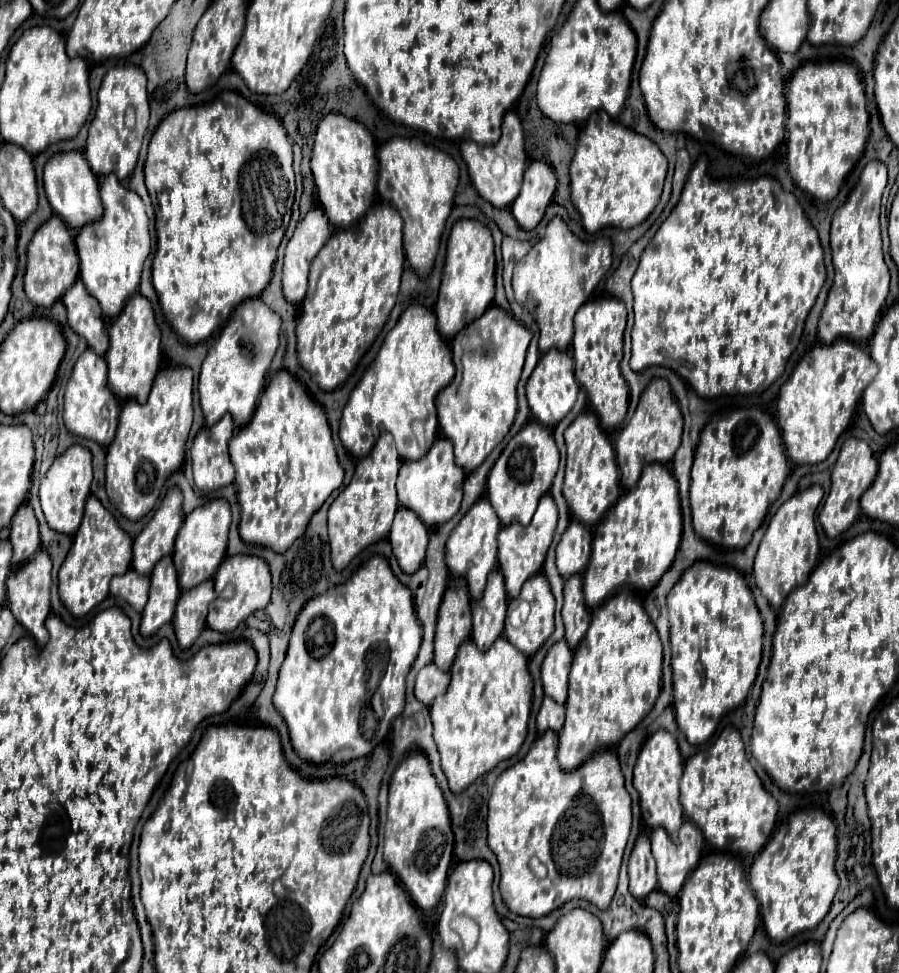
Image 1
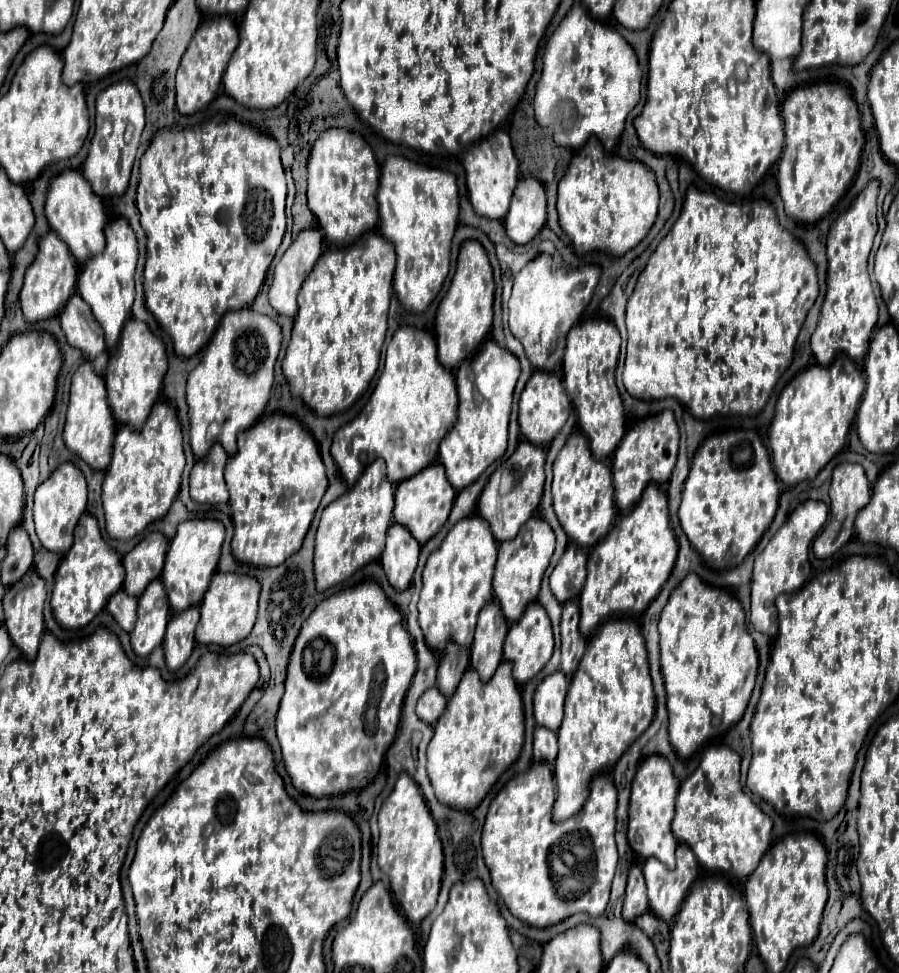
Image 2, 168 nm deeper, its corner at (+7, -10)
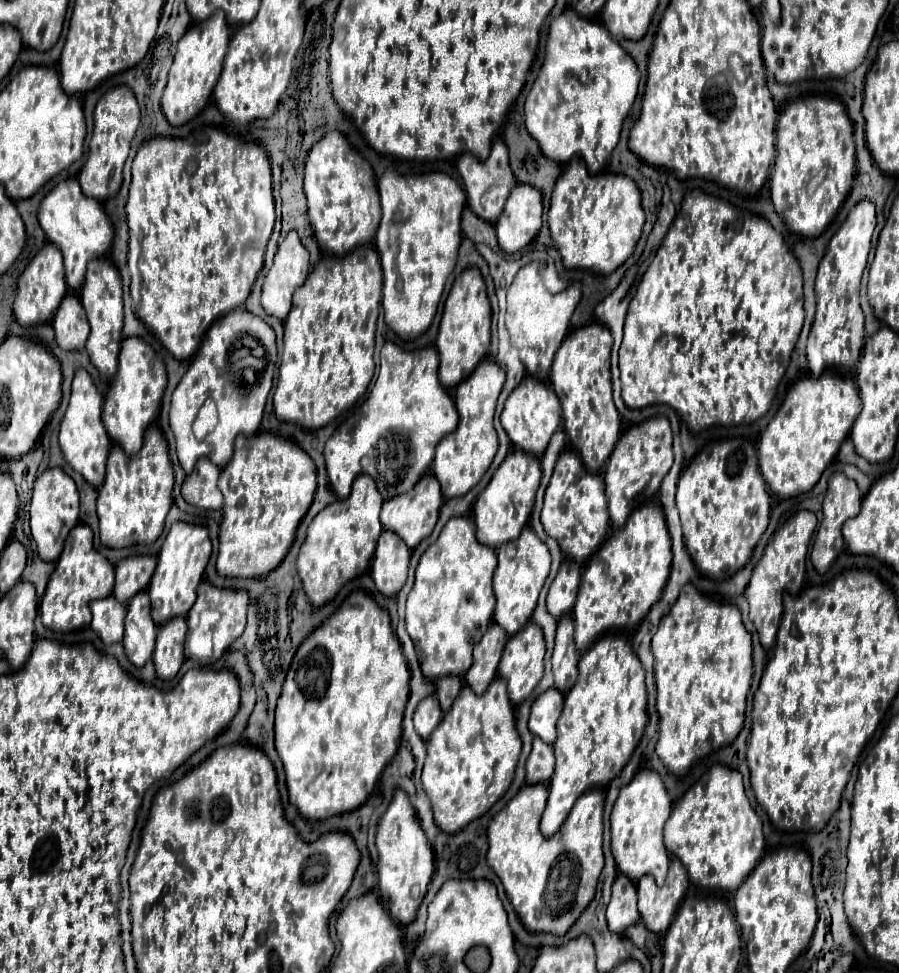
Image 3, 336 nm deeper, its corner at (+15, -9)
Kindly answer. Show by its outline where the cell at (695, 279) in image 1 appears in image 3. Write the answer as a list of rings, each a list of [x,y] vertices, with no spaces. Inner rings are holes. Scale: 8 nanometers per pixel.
[[[692,191],[684,197],[680,215],[674,219],[668,235],[664,237],[662,247],[658,249],[656,257],[652,259],[648,271],[644,273],[638,291],[634,299],[630,301],[626,323],[624,323],[624,339],[620,347],[620,381],[622,381],[622,399],[628,409],[644,409],[648,405],[666,403],[678,411],[682,421],[688,425],[692,433],[698,433],[712,425],[742,425],[742,423],[754,423],[760,419],[772,405],[772,399],[776,395],[778,383],[782,381],[790,355],[794,351],[794,345],[798,341],[800,329],[804,325],[804,293],[802,293],[802,273],[796,257],[790,253],[786,243],[782,241],[780,233],[772,229],[772,225],[762,219],[748,213],[740,213],[730,203],[706,195],[702,191]]]

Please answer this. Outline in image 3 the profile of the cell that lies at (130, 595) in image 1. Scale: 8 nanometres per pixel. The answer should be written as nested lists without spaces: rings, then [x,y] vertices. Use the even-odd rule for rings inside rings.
[[[112,595],[106,599],[92,599],[92,629],[106,643],[118,643],[124,635],[124,605],[116,601]]]

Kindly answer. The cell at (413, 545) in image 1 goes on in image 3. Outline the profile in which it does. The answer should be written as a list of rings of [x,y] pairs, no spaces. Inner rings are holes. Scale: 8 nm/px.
[[[382,531],[372,561],[372,579],[376,589],[386,597],[396,597],[406,581],[408,563],[410,549],[404,541],[392,531]]]

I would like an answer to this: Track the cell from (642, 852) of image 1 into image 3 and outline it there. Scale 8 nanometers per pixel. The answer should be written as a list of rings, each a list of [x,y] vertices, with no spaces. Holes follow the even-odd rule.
[[[622,873],[614,881],[612,899],[606,907],[606,921],[608,929],[616,935],[622,935],[630,925],[640,921],[636,905],[636,885]]]

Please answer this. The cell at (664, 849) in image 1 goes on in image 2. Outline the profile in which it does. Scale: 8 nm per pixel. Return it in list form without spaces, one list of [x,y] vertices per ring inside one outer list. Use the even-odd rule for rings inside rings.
[[[678,844],[676,848],[676,866],[668,870],[658,858],[646,858],[642,864],[650,910],[662,920],[672,922],[684,894],[688,894],[696,874],[698,862],[692,850],[686,844]]]

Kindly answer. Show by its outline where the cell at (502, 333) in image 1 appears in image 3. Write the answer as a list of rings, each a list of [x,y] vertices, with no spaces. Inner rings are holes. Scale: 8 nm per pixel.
[[[484,359],[476,367],[476,371],[456,387],[454,401],[460,413],[460,425],[454,433],[446,435],[438,443],[436,459],[432,465],[434,477],[440,483],[444,499],[452,499],[468,493],[474,485],[480,483],[480,479],[492,465],[498,449],[498,437],[492,425],[492,417],[502,385],[504,385],[504,369],[500,369],[500,365],[496,365],[492,359]]]

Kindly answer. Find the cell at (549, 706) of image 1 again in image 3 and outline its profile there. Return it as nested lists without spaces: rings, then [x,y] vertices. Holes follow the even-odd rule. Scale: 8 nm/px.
[[[534,737],[532,753],[526,761],[526,771],[528,771],[526,775],[528,785],[538,785],[538,783],[546,785],[554,773],[554,751],[538,737]]]

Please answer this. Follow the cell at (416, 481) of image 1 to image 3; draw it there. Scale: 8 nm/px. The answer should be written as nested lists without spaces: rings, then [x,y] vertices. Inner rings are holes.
[[[424,475],[414,489],[410,489],[408,493],[402,493],[400,497],[392,497],[392,501],[386,501],[382,505],[382,513],[380,513],[380,521],[384,525],[384,529],[394,531],[396,535],[402,537],[402,541],[414,549],[424,537],[428,537],[438,521],[438,511],[442,505],[442,493],[440,493],[440,485],[436,481],[436,477],[432,475]]]

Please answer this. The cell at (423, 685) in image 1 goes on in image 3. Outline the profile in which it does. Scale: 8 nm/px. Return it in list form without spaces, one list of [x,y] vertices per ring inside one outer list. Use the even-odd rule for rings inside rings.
[[[426,697],[420,705],[418,705],[418,709],[416,709],[416,713],[414,713],[414,727],[416,727],[416,731],[418,731],[418,735],[424,739],[424,741],[428,741],[428,737],[430,737],[430,733],[436,729],[436,725],[442,721],[442,709],[440,709],[440,703],[436,701],[436,697]]]

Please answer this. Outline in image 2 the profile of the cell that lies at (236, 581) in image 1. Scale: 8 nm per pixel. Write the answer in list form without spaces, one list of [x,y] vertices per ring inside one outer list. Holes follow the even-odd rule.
[[[216,572],[212,582],[200,602],[200,622],[196,628],[196,642],[198,644],[218,644],[218,646],[232,646],[244,640],[256,620],[256,604],[260,594],[260,582],[252,576],[242,574],[224,574]]]

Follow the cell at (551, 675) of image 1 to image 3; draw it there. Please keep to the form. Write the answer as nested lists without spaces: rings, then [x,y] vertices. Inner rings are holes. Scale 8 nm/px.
[[[548,689],[542,693],[530,711],[530,731],[540,737],[546,745],[554,745],[556,741],[556,721],[560,717],[560,709],[564,705],[564,695],[556,689]]]

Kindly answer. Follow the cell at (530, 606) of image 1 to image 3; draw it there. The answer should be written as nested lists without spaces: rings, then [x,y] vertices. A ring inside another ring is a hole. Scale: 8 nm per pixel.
[[[528,623],[520,633],[508,639],[498,675],[506,679],[512,705],[520,705],[536,689],[544,675],[544,637],[536,623]]]

